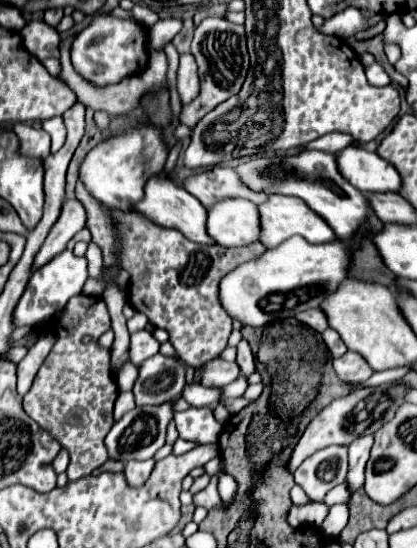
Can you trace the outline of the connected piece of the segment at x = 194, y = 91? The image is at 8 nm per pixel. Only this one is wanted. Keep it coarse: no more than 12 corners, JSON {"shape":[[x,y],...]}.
{"shape":[[181,54],[177,90],[183,104],[199,94],[197,64]]}

